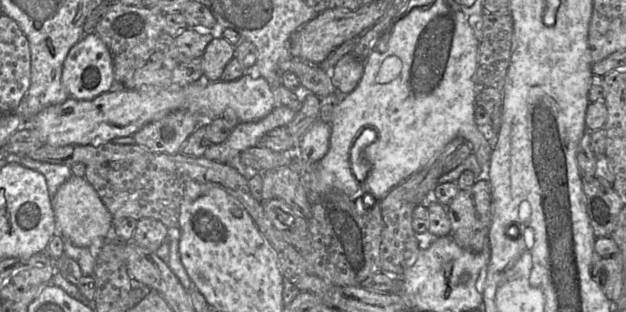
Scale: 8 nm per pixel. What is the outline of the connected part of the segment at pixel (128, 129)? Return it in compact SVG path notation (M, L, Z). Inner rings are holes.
M247 73L234 81L211 82L202 76L201 80L181 87L143 86L128 89L124 84L114 82L110 91L92 100L69 97L63 103L48 106L31 120L23 122L21 128L37 130L45 144L55 147L99 145L117 137L133 136L147 123L172 111L196 111L215 118L225 110L232 109L241 123L249 123L266 117L275 107L274 93L268 82L263 77L254 79Z

